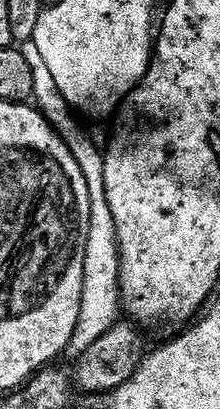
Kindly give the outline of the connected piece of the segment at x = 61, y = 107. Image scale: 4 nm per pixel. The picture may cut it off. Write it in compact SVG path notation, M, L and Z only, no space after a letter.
M23 40L18 43L18 49L23 54L31 70L32 101L40 115L48 125L55 129L60 141L64 142L72 156L76 158L80 173L89 174L89 184L85 186L85 205L89 208L89 232L85 243L83 258L83 283L81 285L80 314L77 316L76 326L69 335L66 355L71 358L79 357L87 346L97 341L97 338L109 330L121 312L119 302L119 243L115 241L115 227L113 214L109 214L109 204L105 202L105 184L103 174L103 157L100 151L95 151L94 142L79 128L76 120L71 116L72 109L60 91L57 90L48 66L42 61L38 53L35 40Z

